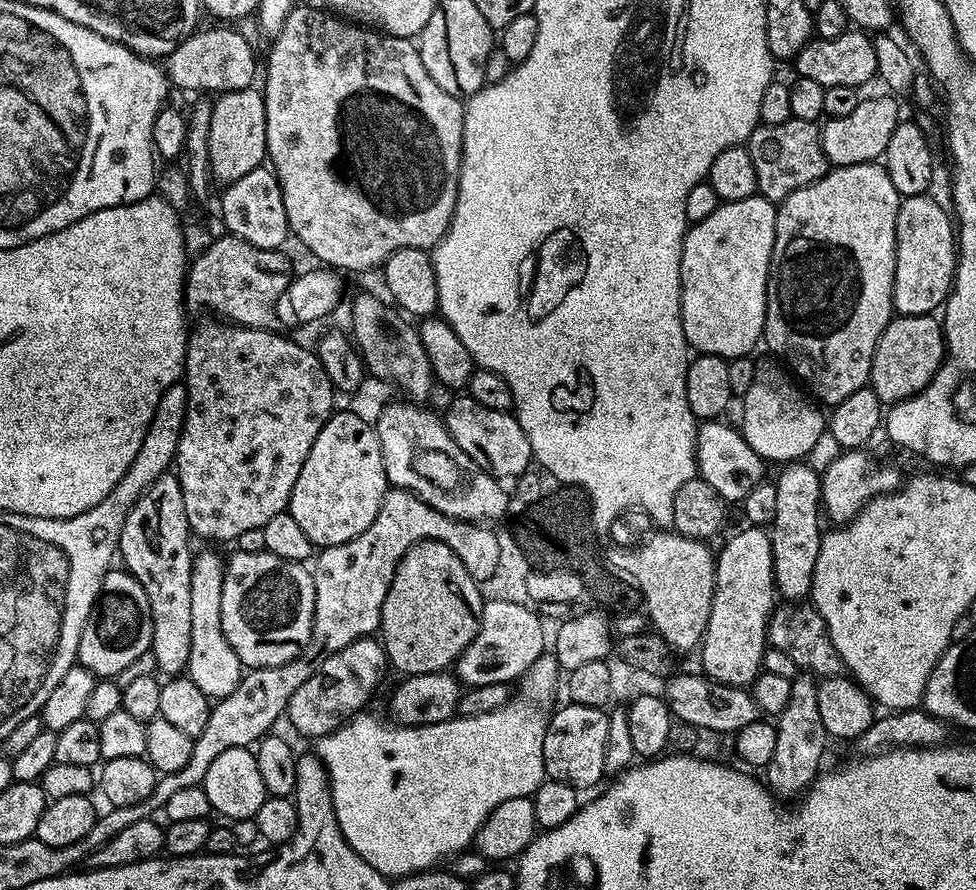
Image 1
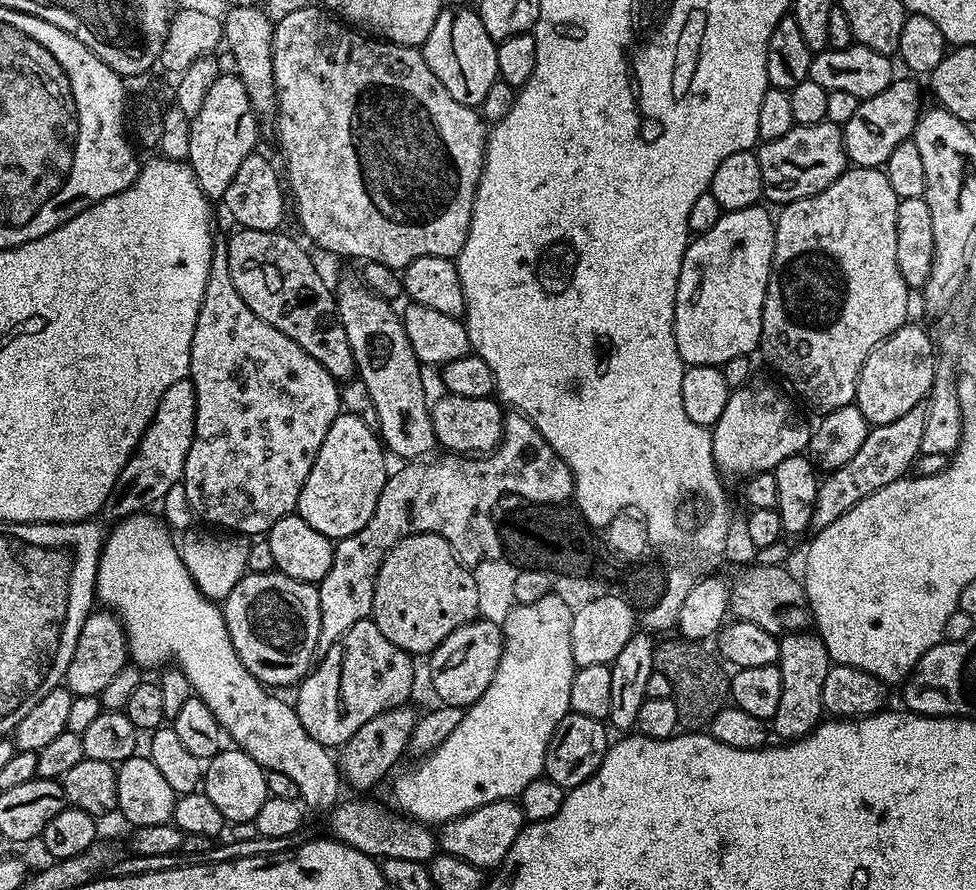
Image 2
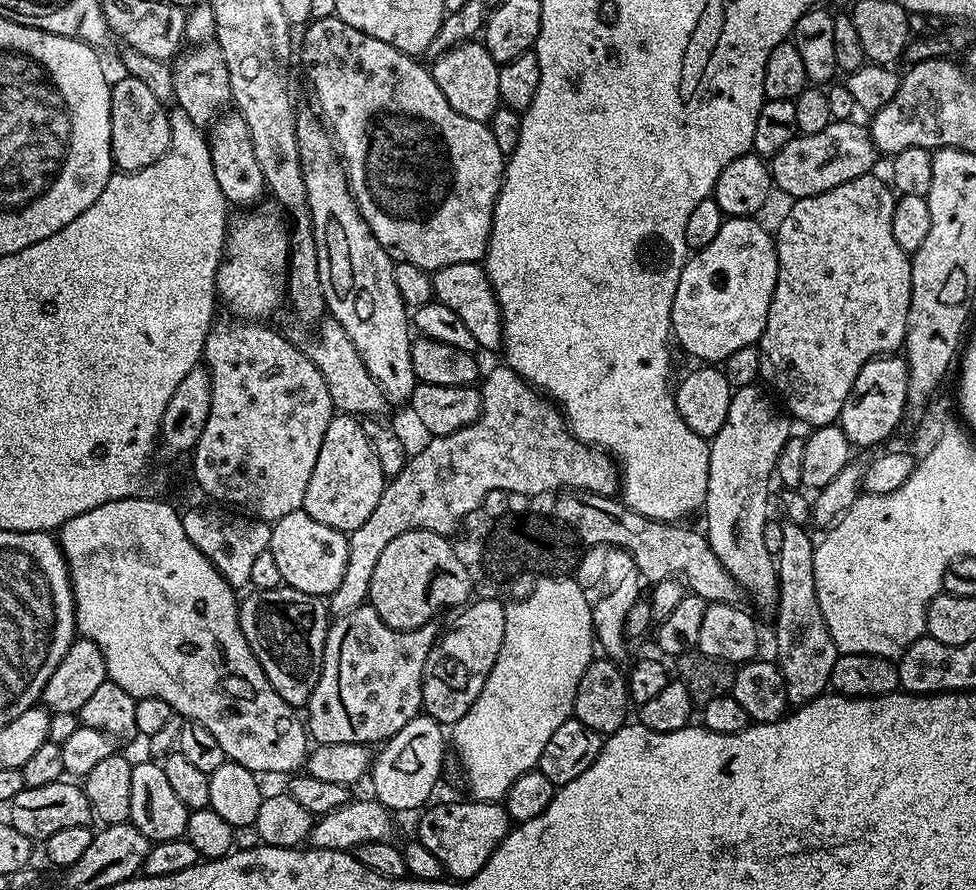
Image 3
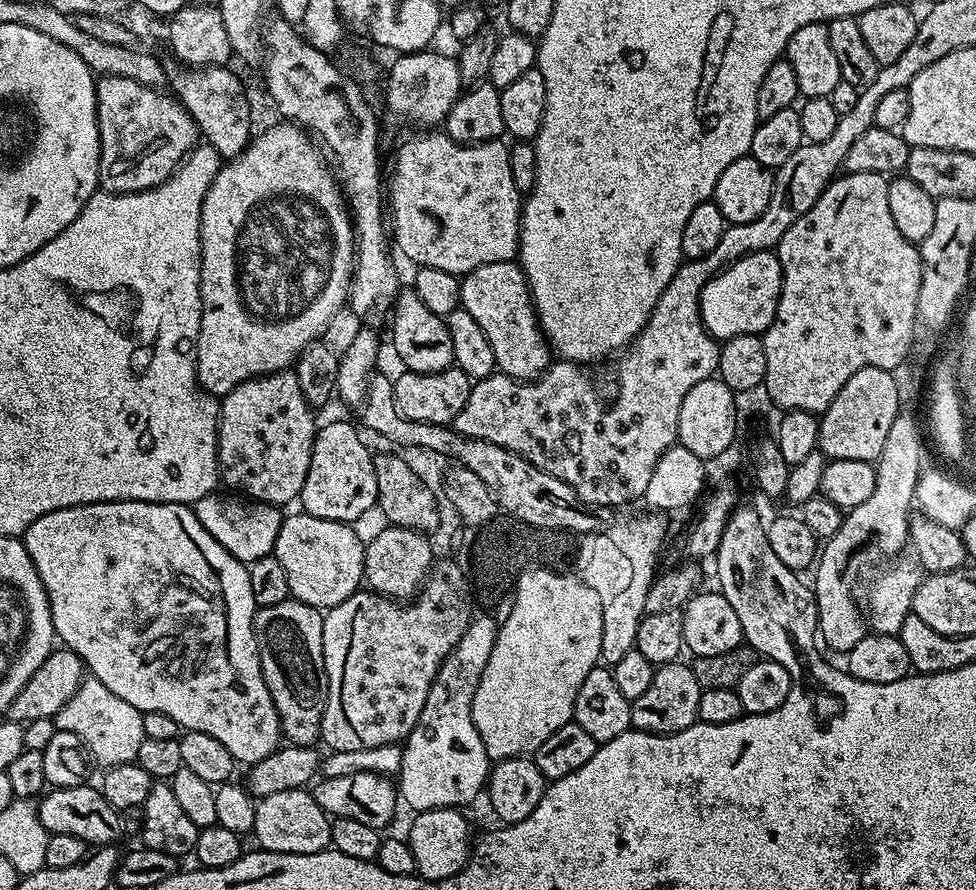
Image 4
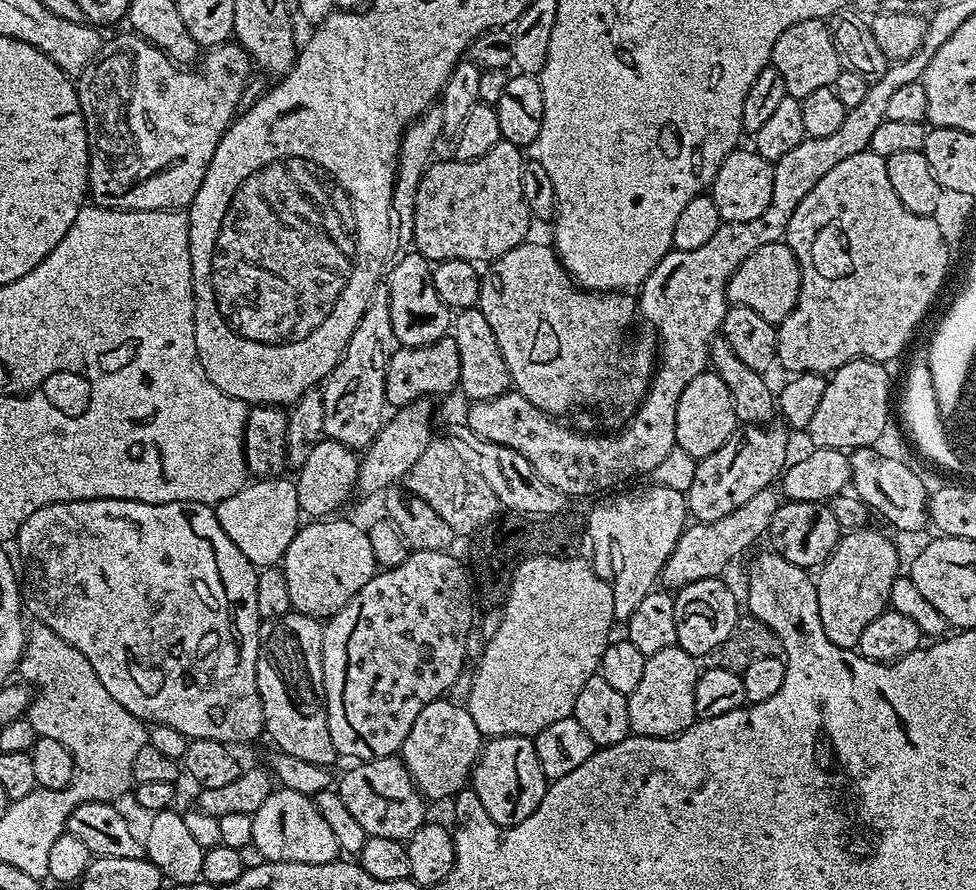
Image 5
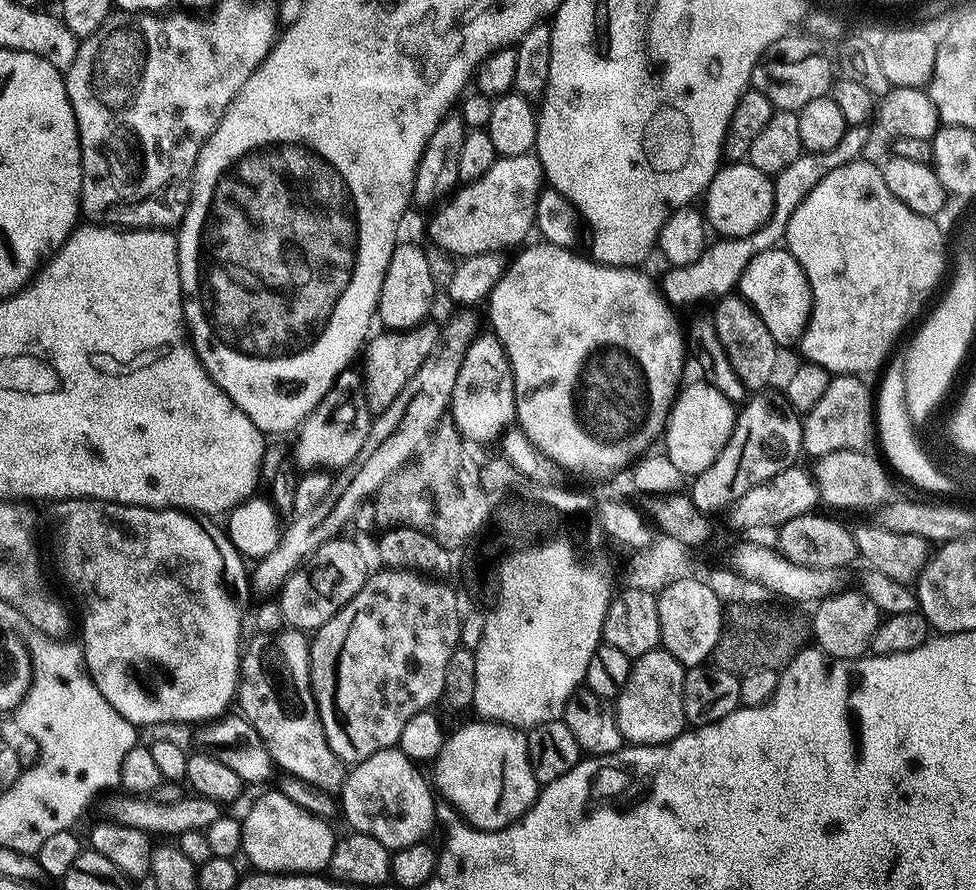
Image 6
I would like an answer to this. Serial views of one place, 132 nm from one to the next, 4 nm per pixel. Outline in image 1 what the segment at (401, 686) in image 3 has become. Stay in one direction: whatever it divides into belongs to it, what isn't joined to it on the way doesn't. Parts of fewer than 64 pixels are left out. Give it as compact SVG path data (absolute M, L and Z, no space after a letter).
M365 638L350 642L350 646L342 646L342 650L330 654L330 658L323 660L314 675L294 690L288 703L286 720L304 736L329 736L369 707L368 699L379 690L387 672L390 672L388 655L384 653L384 645L379 639Z

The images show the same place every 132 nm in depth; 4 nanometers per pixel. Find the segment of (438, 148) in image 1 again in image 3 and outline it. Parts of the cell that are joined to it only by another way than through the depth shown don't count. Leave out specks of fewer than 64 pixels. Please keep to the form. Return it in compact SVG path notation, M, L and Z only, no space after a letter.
M327 16L321 20L312 20L303 29L304 41L298 44L298 60L304 63L304 72L312 83L312 92L317 96L316 104L320 107L319 115L323 123L330 129L330 135L338 149L338 155L348 173L348 186L352 196L360 208L366 226L378 238L382 250L393 262L412 263L425 270L435 270L454 266L455 264L475 264L483 261L488 250L488 239L494 218L494 206L504 183L504 166L506 154L498 150L498 142L494 142L494 134L487 124L474 122L474 118L462 118L458 110L446 102L446 94L438 90L438 82L434 82L431 71L419 64L415 55L390 46L390 42L378 42L378 38L370 38L370 34L362 34L354 30L354 26L346 26L337 16Z

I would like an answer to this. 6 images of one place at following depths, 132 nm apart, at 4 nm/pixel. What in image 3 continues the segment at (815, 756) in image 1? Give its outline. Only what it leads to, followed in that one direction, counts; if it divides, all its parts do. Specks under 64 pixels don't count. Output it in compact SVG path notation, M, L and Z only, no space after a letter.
M780 524L782 530L782 550L774 557L776 561L776 656L775 664L780 667L782 678L786 682L786 698L789 705L799 706L814 698L825 695L830 688L830 670L834 670L834 662L838 649L834 638L830 638L830 630L826 626L826 618L822 618L822 610L818 606L818 590L814 586L814 554L816 544L808 537L808 528L802 524Z

